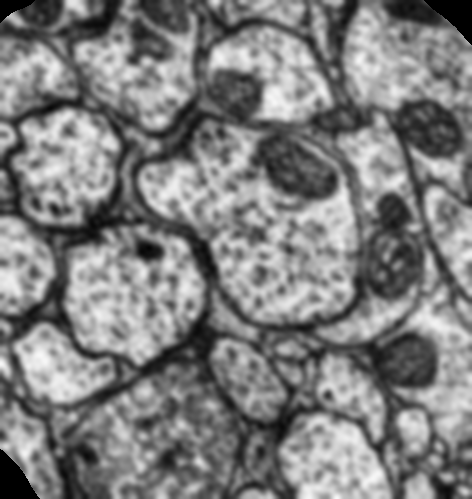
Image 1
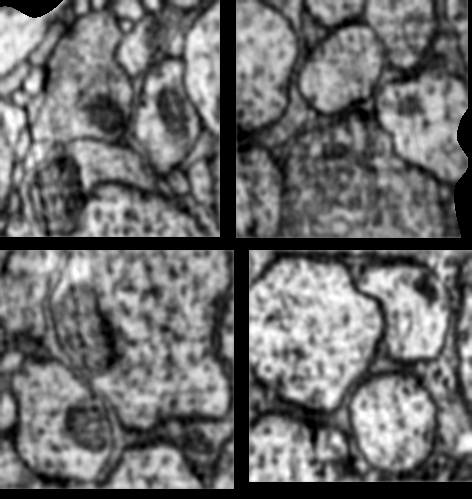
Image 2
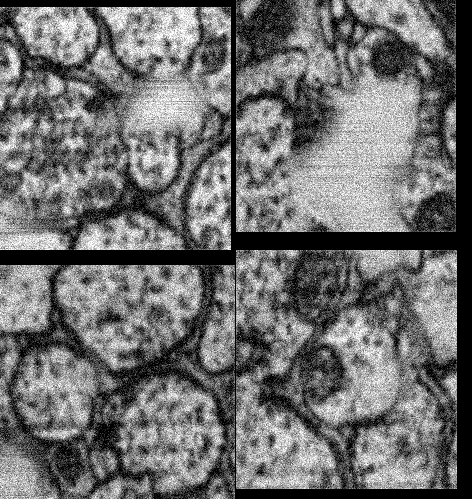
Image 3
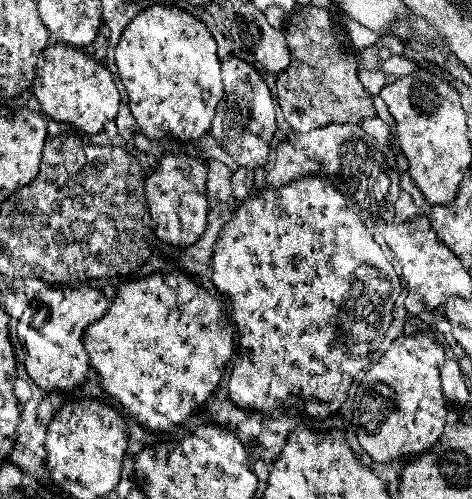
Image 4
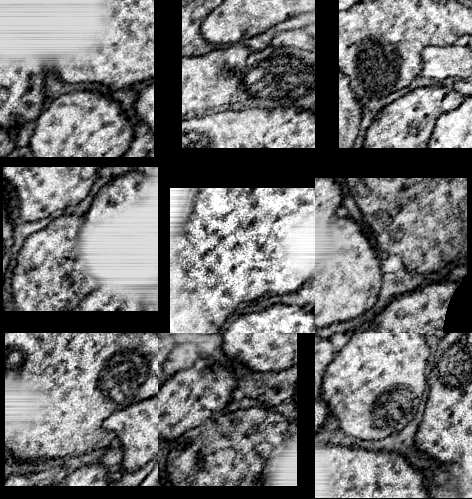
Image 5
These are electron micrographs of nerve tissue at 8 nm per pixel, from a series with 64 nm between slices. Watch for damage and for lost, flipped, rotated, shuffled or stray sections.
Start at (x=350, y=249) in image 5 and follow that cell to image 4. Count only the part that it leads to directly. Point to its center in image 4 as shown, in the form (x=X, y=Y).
(x=51, y=329)

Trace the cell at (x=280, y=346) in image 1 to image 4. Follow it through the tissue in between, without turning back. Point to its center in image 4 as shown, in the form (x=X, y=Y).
(x=241, y=183)

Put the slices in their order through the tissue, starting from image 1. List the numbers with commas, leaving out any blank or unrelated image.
1, 5, 3, 2, 4

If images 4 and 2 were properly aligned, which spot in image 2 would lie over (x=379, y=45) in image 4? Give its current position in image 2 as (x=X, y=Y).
(x=25, y=67)

